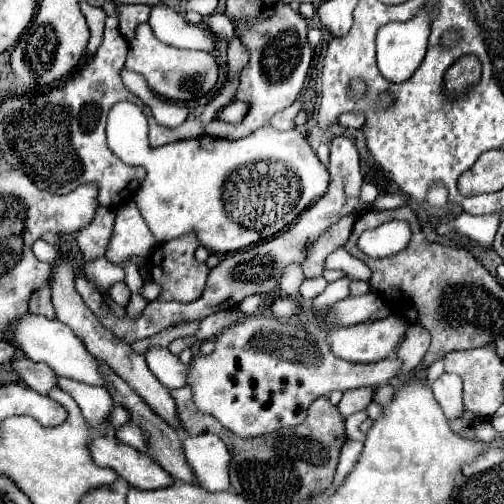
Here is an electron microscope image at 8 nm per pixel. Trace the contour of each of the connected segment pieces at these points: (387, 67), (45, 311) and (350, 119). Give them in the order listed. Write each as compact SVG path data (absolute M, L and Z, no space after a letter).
M425 8L423 12L415 14L411 20L401 24L385 24L379 28L376 35L377 66L381 74L391 82L403 82L407 80L423 62L425 50L427 50L427 36L429 36L429 22L433 20L431 12L435 8Z
M49 284L41 286L39 290L35 290L31 294L29 312L41 314L41 316L47 316L47 318L55 318L55 310L53 310L53 304L51 304L51 286Z
M351 112L351 114L341 114L339 116L339 124L345 128L361 128L365 122L365 114L363 112Z

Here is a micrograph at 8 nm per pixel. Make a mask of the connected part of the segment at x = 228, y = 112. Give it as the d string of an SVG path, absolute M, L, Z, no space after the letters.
M233 100L227 108L223 108L217 114L217 118L219 120L225 120L225 122L241 122L247 112L249 112L249 104L241 102L241 100Z

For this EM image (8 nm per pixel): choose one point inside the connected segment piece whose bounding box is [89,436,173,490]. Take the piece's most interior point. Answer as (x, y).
(139, 469)

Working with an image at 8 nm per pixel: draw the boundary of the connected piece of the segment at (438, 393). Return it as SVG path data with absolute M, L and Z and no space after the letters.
M443 374L431 384L433 396L441 410L445 412L447 420L455 420L463 414L463 400L461 400L461 378L455 374Z

